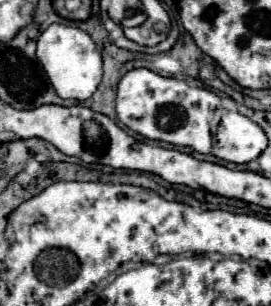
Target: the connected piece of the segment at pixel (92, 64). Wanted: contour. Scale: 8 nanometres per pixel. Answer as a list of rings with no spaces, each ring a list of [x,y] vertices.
[[[68,24],[48,26],[42,32],[42,36],[38,38],[36,56],[38,56],[40,64],[44,66],[46,76],[60,98],[86,100],[96,92],[96,88],[102,80],[100,48],[94,44],[94,40],[84,30],[80,30],[76,26],[68,26]]]

